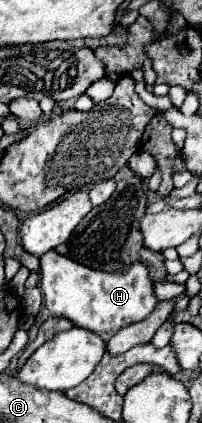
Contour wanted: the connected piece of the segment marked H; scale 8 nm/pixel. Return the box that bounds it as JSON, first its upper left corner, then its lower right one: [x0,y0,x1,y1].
[39,251,159,333]

